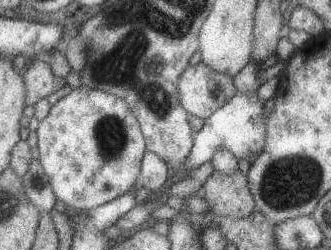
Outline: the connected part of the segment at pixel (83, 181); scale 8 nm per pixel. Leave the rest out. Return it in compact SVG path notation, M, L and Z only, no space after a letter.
M84 85L72 88L70 94L52 105L48 116L39 122L37 136L39 161L48 175L56 198L77 211L98 208L132 190L137 184L141 162L147 151L138 118L126 101Z

